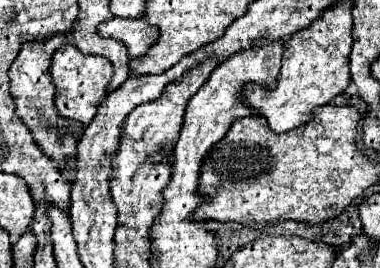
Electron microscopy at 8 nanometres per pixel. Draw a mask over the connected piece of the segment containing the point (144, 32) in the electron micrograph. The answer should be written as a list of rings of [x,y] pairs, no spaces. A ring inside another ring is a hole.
[[[113,18],[109,22],[103,22],[97,30],[103,38],[121,40],[127,46],[131,58],[145,56],[147,50],[159,38],[159,30],[155,26],[149,26],[145,18],[137,18],[137,20]]]

